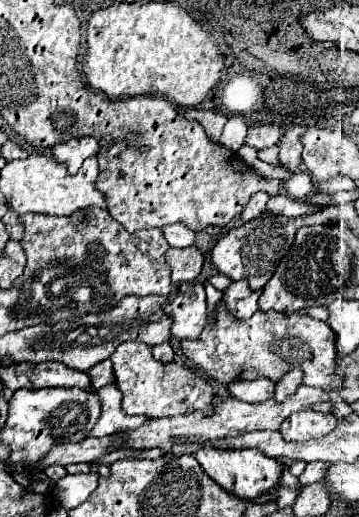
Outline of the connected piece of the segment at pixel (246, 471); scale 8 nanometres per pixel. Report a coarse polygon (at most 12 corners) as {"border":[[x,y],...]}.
{"border":[[204,445],[196,461],[214,483],[254,501],[284,465],[258,449]]}

